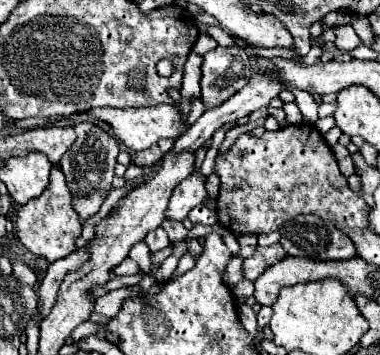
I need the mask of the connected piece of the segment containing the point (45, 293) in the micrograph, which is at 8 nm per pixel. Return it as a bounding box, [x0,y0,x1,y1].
[37,249,87,327]

